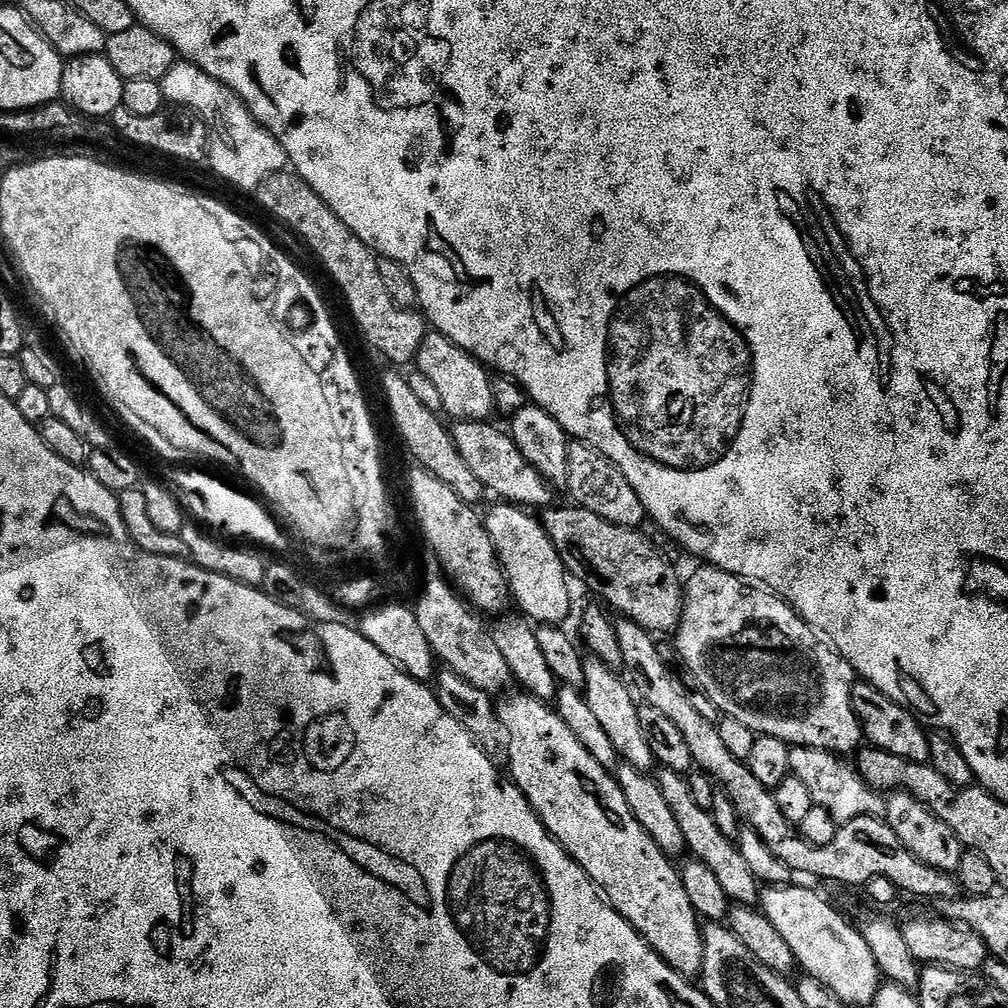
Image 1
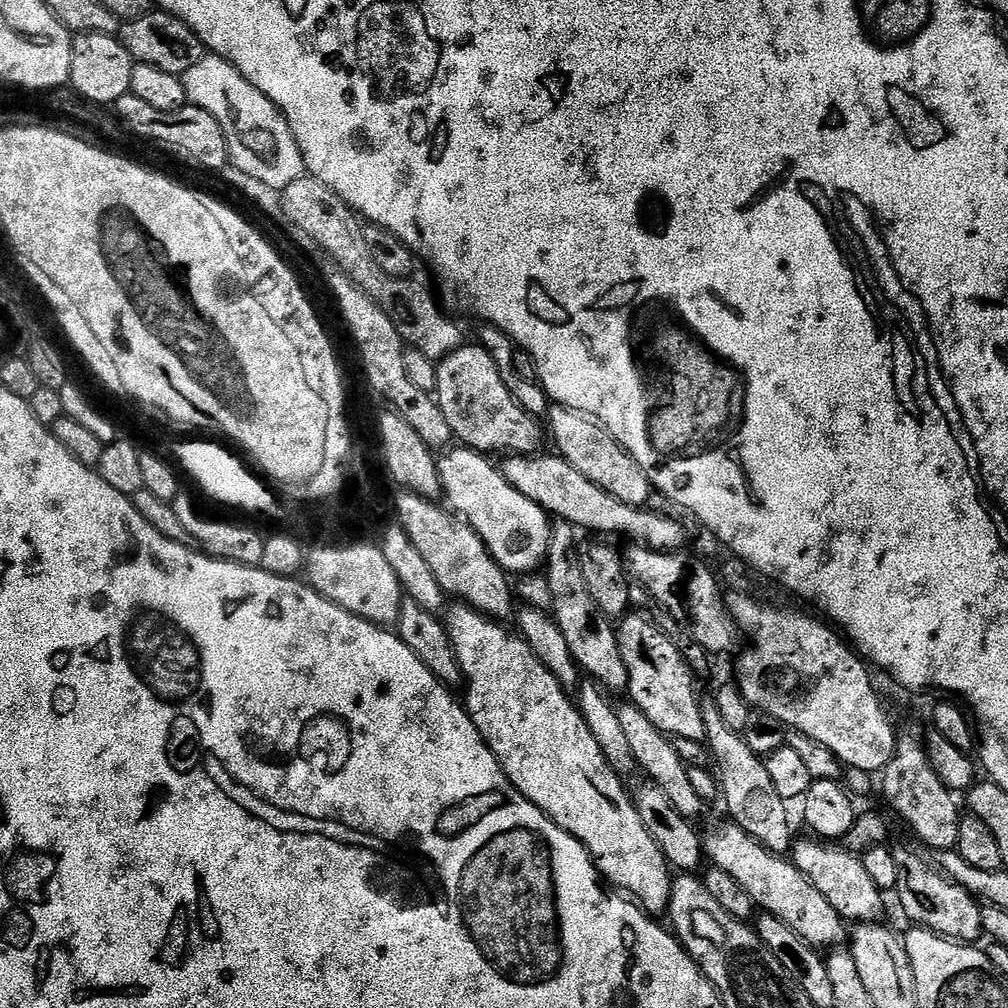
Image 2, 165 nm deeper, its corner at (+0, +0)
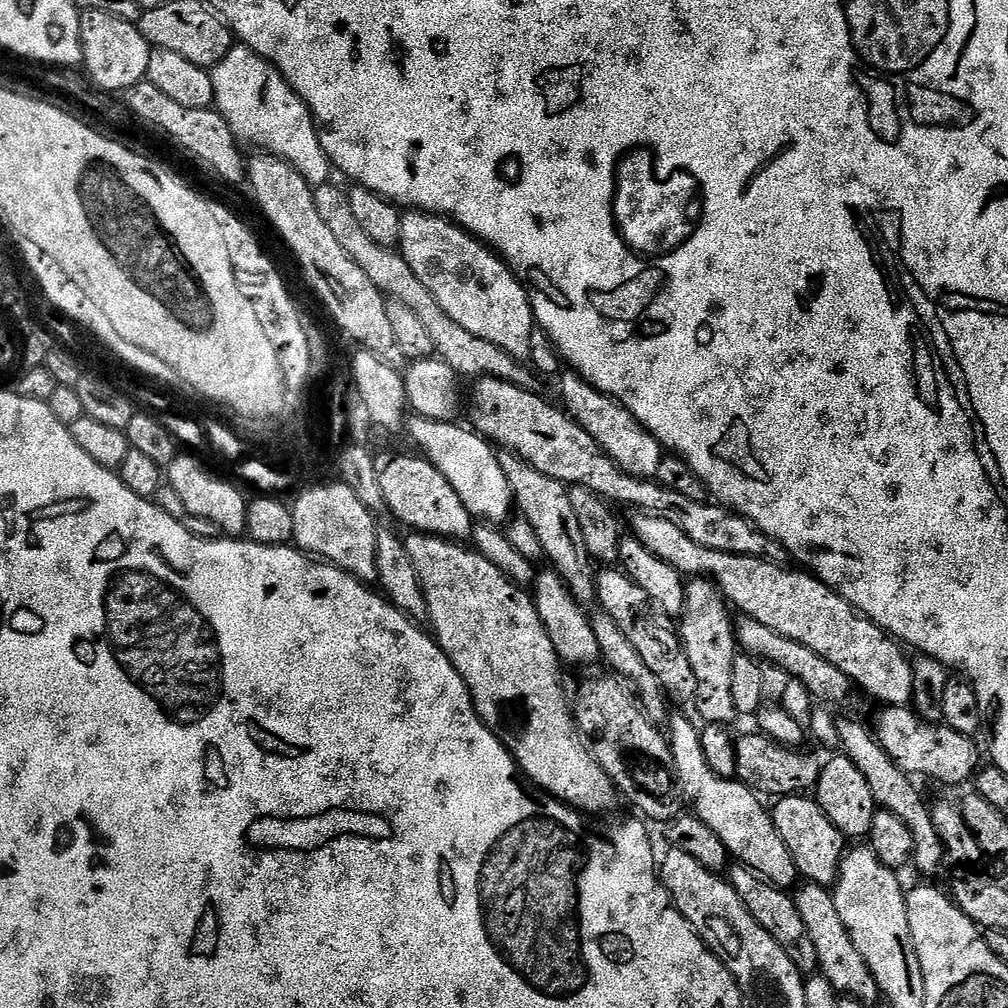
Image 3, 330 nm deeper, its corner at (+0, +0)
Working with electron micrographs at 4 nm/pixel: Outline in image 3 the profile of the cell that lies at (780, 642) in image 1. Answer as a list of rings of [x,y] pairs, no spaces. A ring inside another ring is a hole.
[[[888,706],[883,711],[876,720],[874,735],[882,750],[901,771],[916,778],[929,776],[940,784],[964,784],[968,779],[969,783],[977,775],[982,761],[976,753],[977,741],[973,737],[958,734],[947,726],[935,728],[932,722],[925,722],[915,711],[904,706]]]

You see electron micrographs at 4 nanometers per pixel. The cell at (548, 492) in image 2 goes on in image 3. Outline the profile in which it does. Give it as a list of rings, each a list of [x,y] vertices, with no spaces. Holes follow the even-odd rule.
[[[640,514],[632,524],[631,535],[650,554],[657,556],[688,578],[707,578],[724,593],[725,600],[737,613],[747,619],[762,622],[762,626],[770,626],[778,634],[814,650],[826,662],[838,666],[846,678],[850,678],[861,693],[881,700],[884,706],[908,706],[912,704],[912,666],[909,657],[904,657],[905,649],[893,640],[887,632],[883,632],[873,621],[861,616],[851,604],[841,598],[835,588],[826,586],[816,576],[804,570],[791,572],[788,568],[779,568],[771,564],[771,559],[758,556],[743,556],[733,552],[719,552],[710,550],[706,546],[698,546],[678,526],[674,526],[671,519],[660,514]]]

